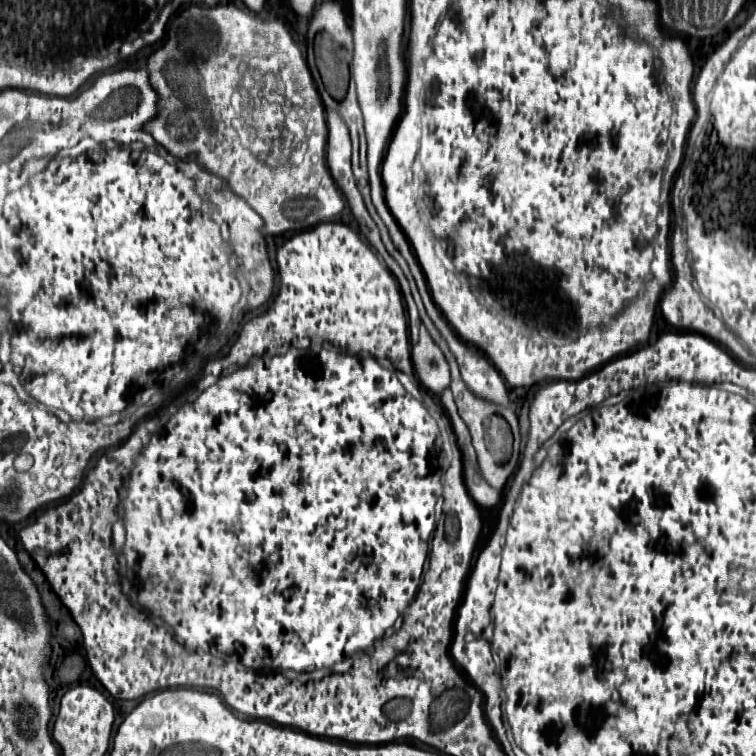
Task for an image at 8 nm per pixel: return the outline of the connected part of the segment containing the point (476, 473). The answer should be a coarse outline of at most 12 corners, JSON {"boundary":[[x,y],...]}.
{"boundary":[[450,388],[440,396],[464,462],[468,494],[482,508],[500,502],[500,490],[480,474],[470,432]]}

